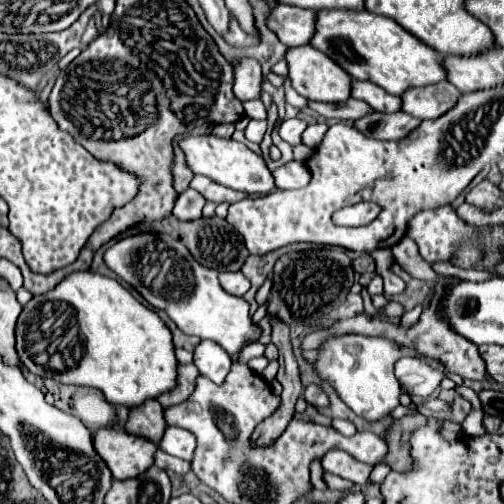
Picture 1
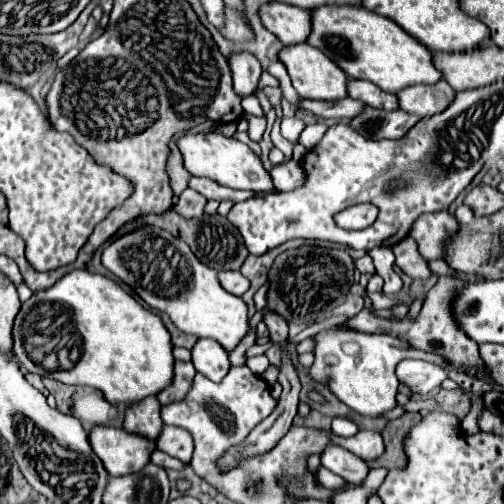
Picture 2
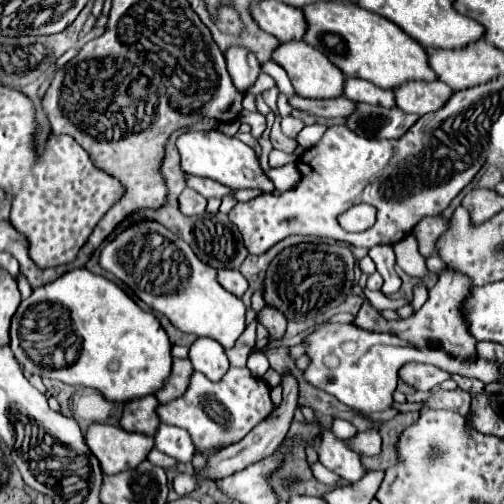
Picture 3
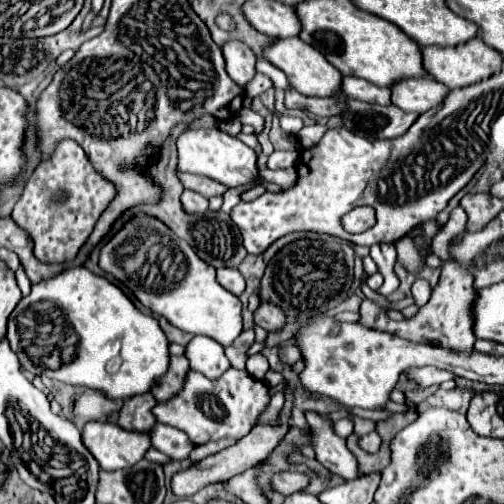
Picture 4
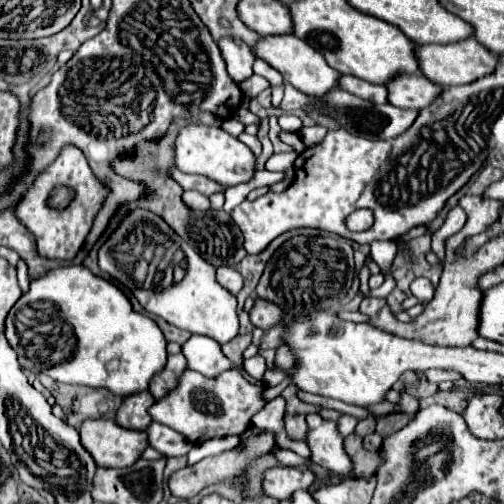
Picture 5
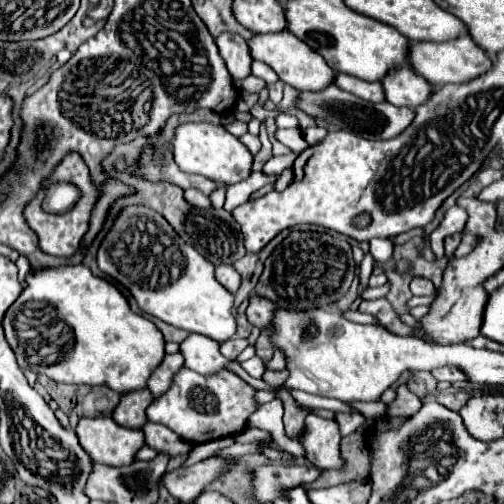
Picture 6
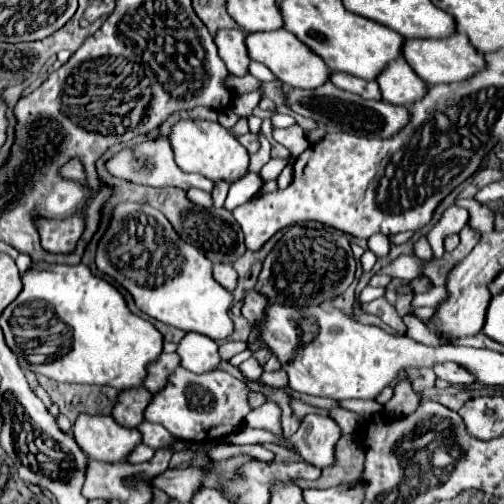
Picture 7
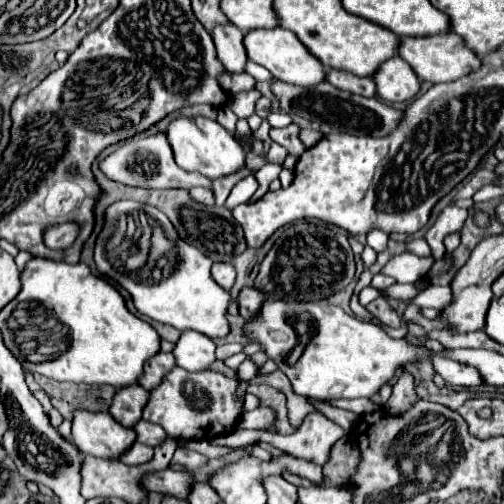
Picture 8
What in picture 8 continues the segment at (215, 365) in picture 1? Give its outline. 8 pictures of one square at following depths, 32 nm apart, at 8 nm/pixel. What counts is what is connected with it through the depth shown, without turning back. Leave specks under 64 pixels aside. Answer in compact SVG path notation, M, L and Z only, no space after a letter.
M184 330L180 332L180 338L172 354L180 368L196 372L196 370L206 370L216 360L214 350L216 350L216 344L208 336L196 330Z

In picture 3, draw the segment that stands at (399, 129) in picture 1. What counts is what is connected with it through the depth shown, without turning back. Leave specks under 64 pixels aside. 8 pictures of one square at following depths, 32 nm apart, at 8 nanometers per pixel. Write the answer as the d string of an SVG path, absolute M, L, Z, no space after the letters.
M356 102L354 112L346 118L346 126L364 138L400 138L418 120L400 108L382 108Z

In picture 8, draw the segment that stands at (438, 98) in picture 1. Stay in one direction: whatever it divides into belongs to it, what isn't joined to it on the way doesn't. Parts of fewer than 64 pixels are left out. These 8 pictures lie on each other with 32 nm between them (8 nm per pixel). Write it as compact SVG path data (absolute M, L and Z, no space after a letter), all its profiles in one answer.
M400 56L388 58L374 74L376 92L386 102L406 102L412 100L420 90L420 80L414 76L412 68L400 60Z

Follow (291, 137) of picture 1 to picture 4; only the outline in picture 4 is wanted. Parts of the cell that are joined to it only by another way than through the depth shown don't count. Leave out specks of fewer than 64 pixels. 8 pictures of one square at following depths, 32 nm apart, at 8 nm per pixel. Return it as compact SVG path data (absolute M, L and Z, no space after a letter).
M280 116L280 126L282 126L282 130L286 132L286 134L290 134L290 136L296 136L300 130L302 130L302 120L300 118L296 118L296 116Z

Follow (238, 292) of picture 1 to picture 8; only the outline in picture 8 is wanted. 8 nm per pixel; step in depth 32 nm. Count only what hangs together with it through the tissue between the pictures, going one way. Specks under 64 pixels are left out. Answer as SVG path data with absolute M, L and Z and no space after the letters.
M216 262L212 266L212 278L224 288L224 290L230 290L232 284L234 284L234 278L236 278L236 272L230 264L226 262Z

